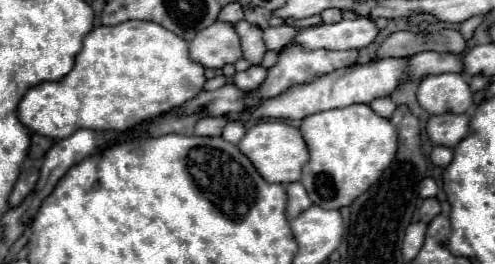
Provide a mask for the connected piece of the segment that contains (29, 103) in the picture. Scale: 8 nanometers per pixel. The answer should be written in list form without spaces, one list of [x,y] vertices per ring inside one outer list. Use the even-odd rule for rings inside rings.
[[[125,21],[115,27],[99,25],[83,41],[75,67],[61,81],[47,81],[31,87],[19,103],[19,119],[31,131],[63,139],[79,129],[93,131],[127,131],[131,125],[143,123],[159,113],[167,113],[203,91],[203,65],[189,57],[189,43],[153,21]]]

